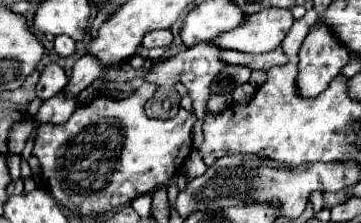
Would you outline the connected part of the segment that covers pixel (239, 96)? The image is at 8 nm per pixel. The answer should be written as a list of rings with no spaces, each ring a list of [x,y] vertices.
[[[250,83],[241,84],[233,90],[233,100],[235,102],[249,102],[255,91],[256,89]]]

